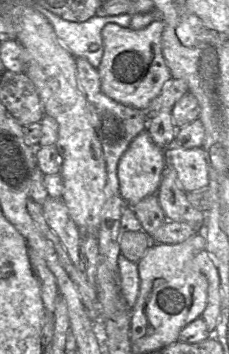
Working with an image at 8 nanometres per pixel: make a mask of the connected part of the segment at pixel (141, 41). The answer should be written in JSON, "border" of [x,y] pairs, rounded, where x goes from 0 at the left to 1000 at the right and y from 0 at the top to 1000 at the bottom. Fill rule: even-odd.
{"border":[[[681,54],[616,85],[537,79],[476,65],[445,82],[454,150],[428,189],[445,260],[541,297],[629,308],[677,280],[751,215],[712,161],[707,54]]]}

